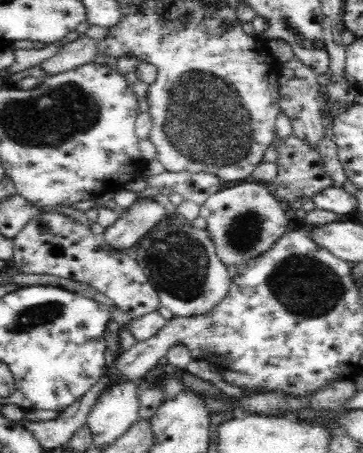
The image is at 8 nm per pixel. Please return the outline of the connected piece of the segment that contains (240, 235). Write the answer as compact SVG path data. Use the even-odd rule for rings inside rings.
M236 183L233 187L228 187L217 191L207 198L207 201L200 206L200 216L205 217L206 226L204 228L208 239L214 245L217 259L225 268L235 267L239 270L249 261L267 253L287 233L286 206L274 196L272 188L267 183Z

